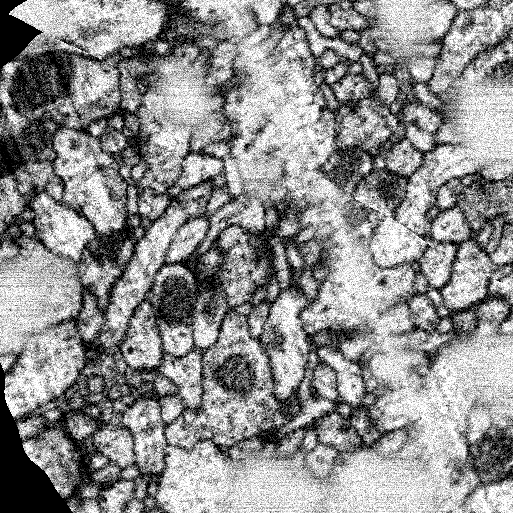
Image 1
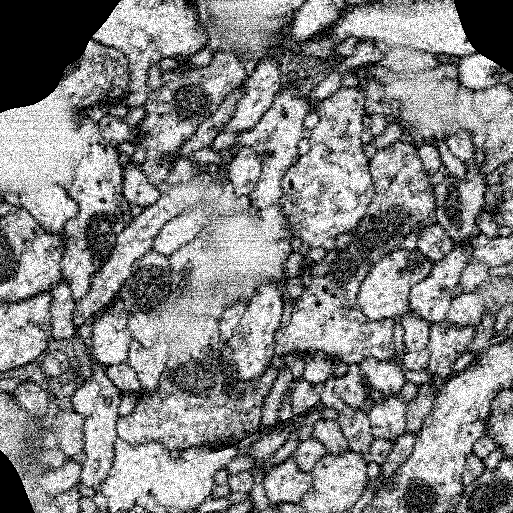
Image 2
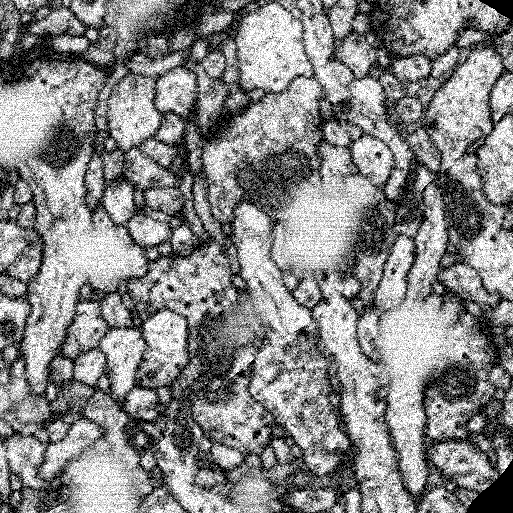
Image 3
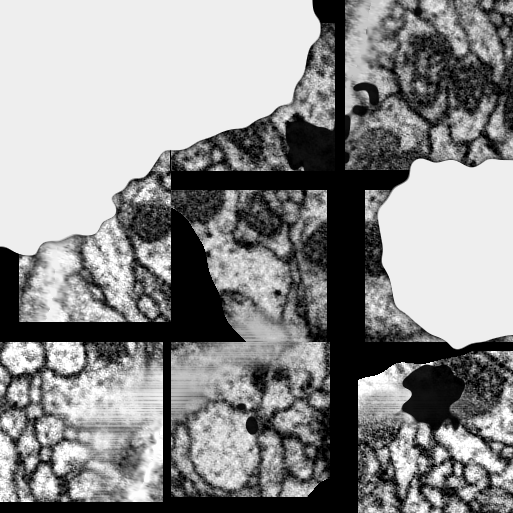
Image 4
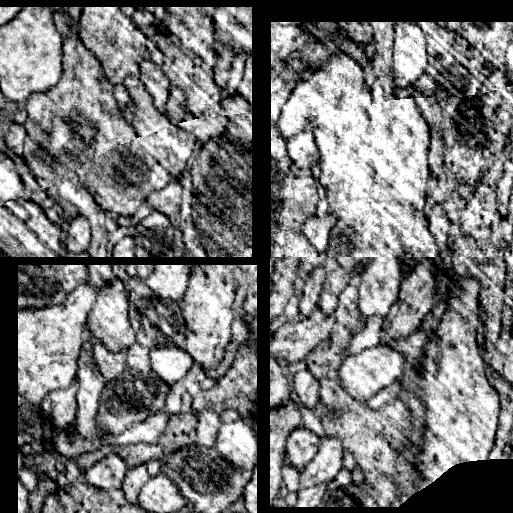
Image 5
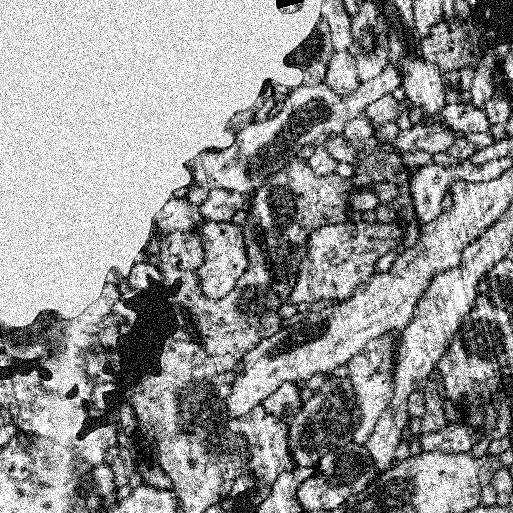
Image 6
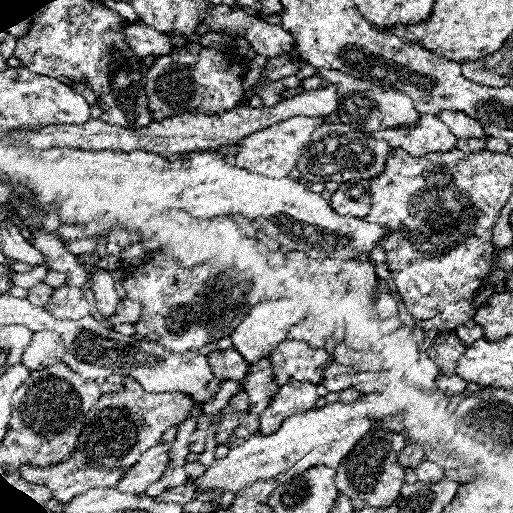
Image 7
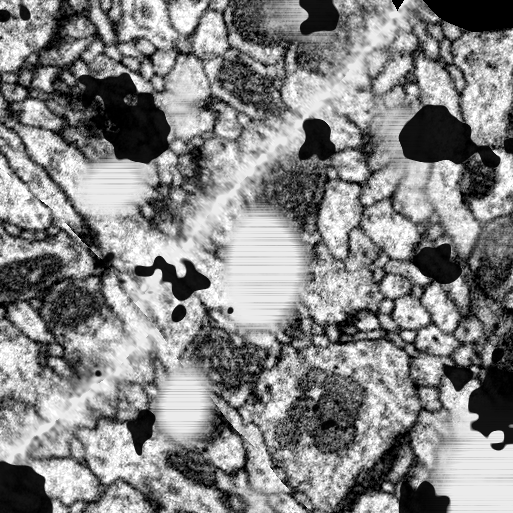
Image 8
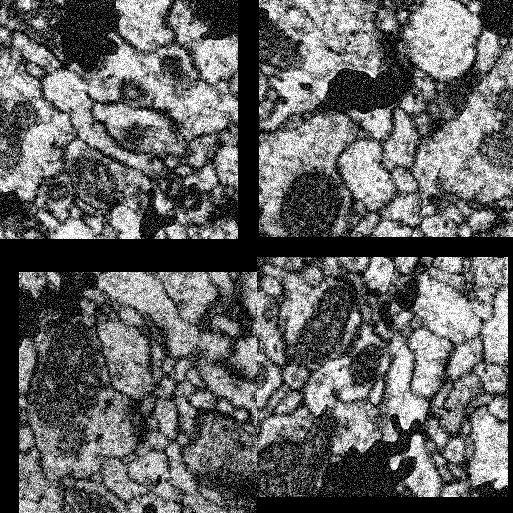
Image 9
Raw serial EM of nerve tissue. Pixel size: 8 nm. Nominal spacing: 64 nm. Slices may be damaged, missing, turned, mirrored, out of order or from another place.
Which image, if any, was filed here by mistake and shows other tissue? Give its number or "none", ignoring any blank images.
5

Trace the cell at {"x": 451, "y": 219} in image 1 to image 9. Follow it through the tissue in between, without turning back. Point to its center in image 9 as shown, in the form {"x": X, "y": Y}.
{"x": 461, "y": 361}

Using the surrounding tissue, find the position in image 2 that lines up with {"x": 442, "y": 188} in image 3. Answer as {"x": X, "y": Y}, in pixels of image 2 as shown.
{"x": 104, "y": 271}

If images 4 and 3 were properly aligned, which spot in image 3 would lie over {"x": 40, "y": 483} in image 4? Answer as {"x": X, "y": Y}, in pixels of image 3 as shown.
{"x": 113, "y": 210}

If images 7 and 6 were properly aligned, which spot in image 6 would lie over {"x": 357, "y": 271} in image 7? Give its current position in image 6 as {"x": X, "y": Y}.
{"x": 228, "y": 360}

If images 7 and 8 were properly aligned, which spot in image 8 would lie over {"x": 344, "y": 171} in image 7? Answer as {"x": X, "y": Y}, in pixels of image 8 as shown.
{"x": 235, "y": 360}

